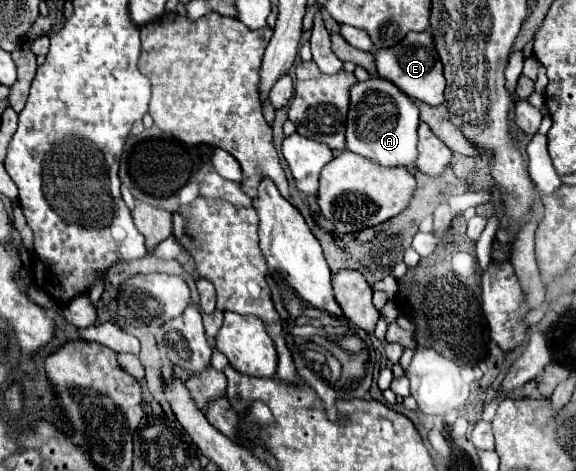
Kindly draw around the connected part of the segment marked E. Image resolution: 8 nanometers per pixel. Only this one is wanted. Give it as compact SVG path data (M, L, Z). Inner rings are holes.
M410 32L406 34L404 40L400 40L398 44L390 46L390 48L382 48L374 52L374 60L376 60L376 70L378 76L394 82L404 94L408 94L414 100L420 100L428 106L440 106L444 102L444 76L442 76L442 64L432 36L428 32Z

